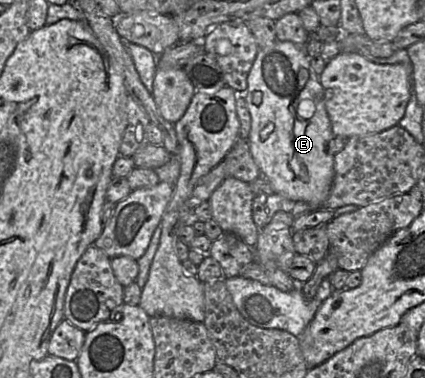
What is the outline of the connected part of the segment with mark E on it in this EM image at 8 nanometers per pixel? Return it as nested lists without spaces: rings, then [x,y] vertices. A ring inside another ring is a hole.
[[[276,40],[272,45],[259,49],[247,77],[247,89],[238,94],[244,95],[251,116],[248,137],[250,153],[274,193],[294,201],[322,205],[330,193],[334,178],[334,155],[329,148],[334,134],[325,107],[326,89],[310,66],[309,56],[303,47]]]

